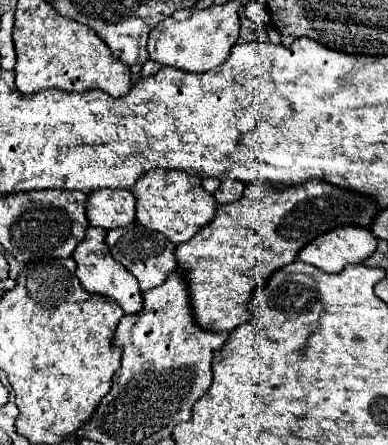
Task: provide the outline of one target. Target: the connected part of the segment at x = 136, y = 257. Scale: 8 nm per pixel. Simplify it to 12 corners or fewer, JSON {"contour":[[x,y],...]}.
{"contour":[[139,223],[109,229],[111,257],[159,287],[177,267],[175,245]]}

